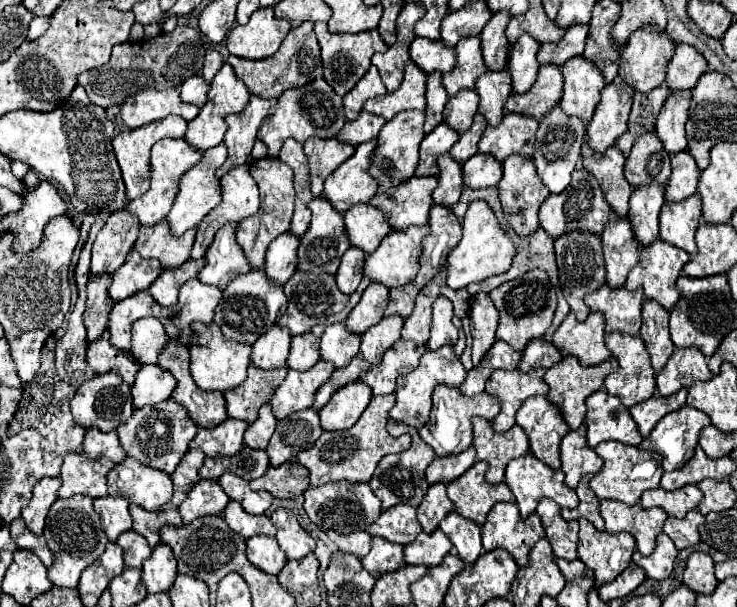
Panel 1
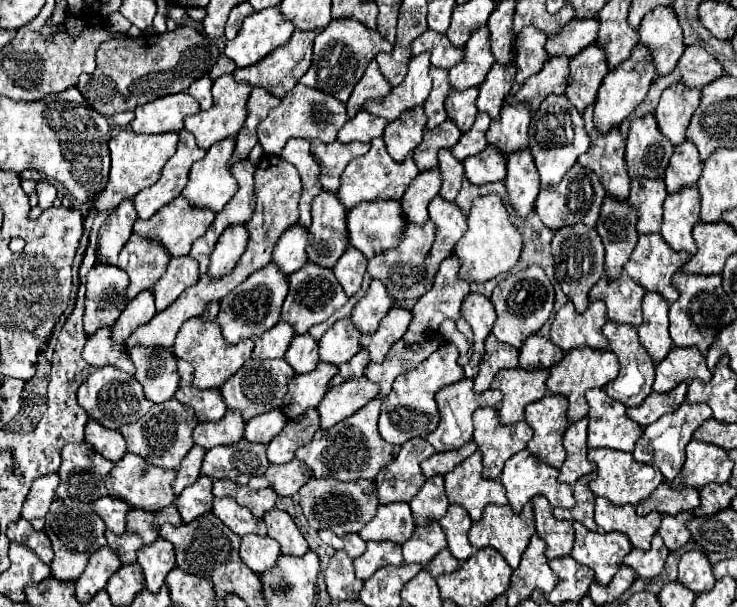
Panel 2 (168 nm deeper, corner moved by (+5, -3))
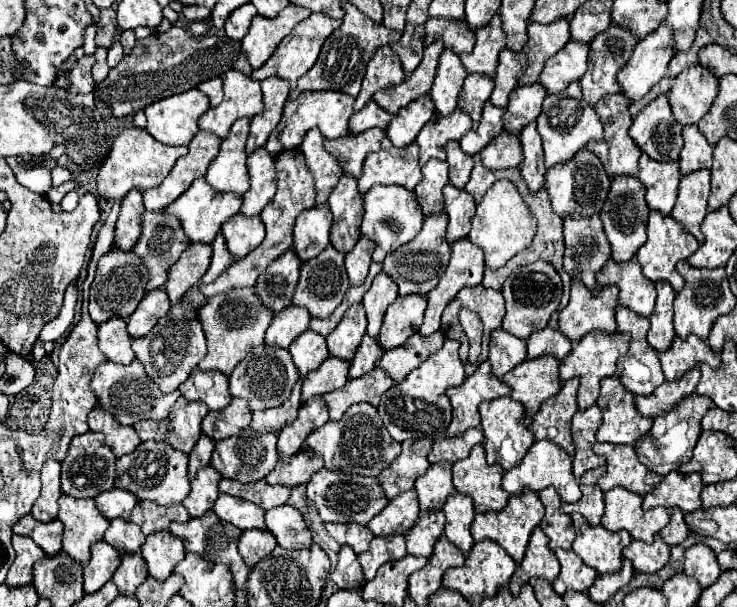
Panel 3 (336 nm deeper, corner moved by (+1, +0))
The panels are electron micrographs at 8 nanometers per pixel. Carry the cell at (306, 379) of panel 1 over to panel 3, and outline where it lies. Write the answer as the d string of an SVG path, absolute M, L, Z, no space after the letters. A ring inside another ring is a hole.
M328 357L316 371L306 375L302 385L302 401L344 387L344 383L348 381L348 369L350 361Z

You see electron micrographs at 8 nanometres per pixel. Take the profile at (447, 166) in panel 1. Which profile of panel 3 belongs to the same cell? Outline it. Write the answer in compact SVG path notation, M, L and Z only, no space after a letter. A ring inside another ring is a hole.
M448 141L446 145L448 153L448 165L450 165L450 183L458 189L464 189L464 185L470 179L470 171L474 167L474 159L460 149L458 141Z

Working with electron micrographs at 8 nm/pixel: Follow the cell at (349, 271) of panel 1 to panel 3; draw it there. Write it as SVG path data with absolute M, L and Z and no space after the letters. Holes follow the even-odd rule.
M362 237L356 243L356 247L350 253L346 253L346 271L348 271L348 279L352 285L364 283L368 269L370 269L370 263L372 263L374 247L376 247L376 243L372 243L372 239Z

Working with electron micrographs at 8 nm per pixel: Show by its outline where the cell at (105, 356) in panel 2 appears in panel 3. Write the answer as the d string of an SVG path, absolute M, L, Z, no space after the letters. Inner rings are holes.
M110 319L100 323L100 351L114 363L128 365L134 359L132 351L132 337L126 331L124 319Z

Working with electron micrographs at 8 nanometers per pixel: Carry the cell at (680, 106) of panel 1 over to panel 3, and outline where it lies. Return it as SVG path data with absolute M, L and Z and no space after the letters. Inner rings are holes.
M692 65L680 73L672 89L668 91L672 113L678 123L692 125L698 123L706 111L712 107L718 95L718 79L706 67Z

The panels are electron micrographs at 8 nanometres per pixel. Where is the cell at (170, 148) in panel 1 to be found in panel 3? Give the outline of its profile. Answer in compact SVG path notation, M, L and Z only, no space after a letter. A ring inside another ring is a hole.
M200 131L188 145L188 155L180 157L168 177L154 189L144 191L144 205L148 211L162 211L174 203L194 179L206 175L212 159L220 153L220 137L210 131Z

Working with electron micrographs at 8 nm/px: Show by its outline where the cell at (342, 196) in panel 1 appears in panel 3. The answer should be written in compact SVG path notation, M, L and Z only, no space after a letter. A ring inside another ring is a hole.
M388 137L382 139L380 151L372 153L364 161L364 175L358 179L358 189L364 195L372 185L402 185L414 189L422 179L418 165L418 143L408 147L394 147Z

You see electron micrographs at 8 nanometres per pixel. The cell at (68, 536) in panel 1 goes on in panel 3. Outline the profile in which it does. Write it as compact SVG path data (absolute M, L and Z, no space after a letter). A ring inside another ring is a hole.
M62 495L58 499L60 513L58 519L64 523L64 545L62 551L68 553L74 561L88 563L90 547L94 541L102 539L110 521L96 511L94 499L74 499Z

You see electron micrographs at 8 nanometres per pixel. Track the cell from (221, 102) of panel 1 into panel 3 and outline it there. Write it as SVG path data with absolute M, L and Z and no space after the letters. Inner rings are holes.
M232 69L224 77L224 101L218 107L210 107L200 117L198 125L224 139L236 119L254 117L260 111L264 111L260 83Z

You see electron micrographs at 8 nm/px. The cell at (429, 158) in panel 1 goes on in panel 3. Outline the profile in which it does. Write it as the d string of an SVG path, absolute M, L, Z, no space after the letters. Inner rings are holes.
M454 109L452 115L436 113L416 137L420 145L420 165L424 165L430 159L444 161L446 143L452 139L462 139L464 133L470 129L472 129L472 121L462 109Z

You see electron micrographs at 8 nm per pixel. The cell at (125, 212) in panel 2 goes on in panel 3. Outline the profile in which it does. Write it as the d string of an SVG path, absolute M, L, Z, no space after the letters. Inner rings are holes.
M132 189L128 191L128 195L122 199L122 207L120 207L120 217L118 217L118 225L116 225L116 247L122 251L130 251L140 235L142 235L142 227L140 227L140 219L144 215L144 203L142 203L142 193Z

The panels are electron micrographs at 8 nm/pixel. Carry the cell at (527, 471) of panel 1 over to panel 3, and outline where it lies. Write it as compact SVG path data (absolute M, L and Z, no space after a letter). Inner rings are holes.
M536 441L528 449L526 457L522 459L522 463L516 465L514 469L506 471L504 477L502 477L502 489L508 491L510 495L520 493L524 487L528 487L532 491L542 491L542 489L546 489L550 485L556 487L558 495L566 503L576 503L582 497L580 495L580 487L578 487L578 479L572 475L572 459L570 459L570 455L562 447L552 443L552 441Z

